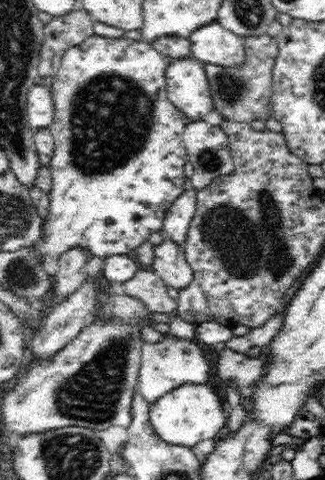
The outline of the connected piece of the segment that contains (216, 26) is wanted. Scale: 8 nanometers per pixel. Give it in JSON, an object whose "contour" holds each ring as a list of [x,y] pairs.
{"contour":[[[218,21],[199,27],[188,40],[191,57],[203,64],[237,67],[245,63],[245,38],[225,29]]]}

